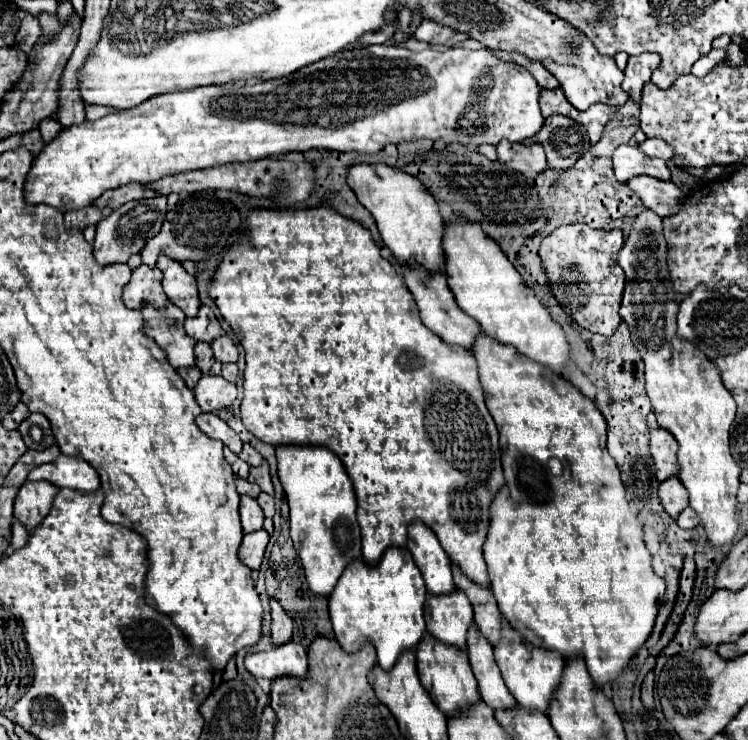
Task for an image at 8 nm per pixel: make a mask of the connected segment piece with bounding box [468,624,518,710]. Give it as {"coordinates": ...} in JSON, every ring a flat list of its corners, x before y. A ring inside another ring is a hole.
{"coordinates":[[472,624,470,632,468,632,468,658,472,662,472,672,478,680,482,700,492,710,516,708,518,704,514,704,514,696,510,696,510,692,502,680,500,668,494,660,494,648,478,632,476,624]]}

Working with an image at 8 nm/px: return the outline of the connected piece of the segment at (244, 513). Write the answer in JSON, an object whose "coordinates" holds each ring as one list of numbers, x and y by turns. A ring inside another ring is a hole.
{"coordinates":[[242,496,242,498,240,498,240,518,242,518,242,528,244,528,244,532,256,532,256,530,262,528,264,512,262,512,262,508,256,504,254,498]]}

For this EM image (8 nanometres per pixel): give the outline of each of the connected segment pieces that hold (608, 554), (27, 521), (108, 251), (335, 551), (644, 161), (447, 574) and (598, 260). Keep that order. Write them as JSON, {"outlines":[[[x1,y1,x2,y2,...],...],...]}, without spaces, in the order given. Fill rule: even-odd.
{"outlines":[[[480,334,472,354,478,360,486,406,502,442,506,442,502,452,506,486,492,502,490,530,484,546,492,594,502,616,514,630,522,632,528,644,558,652,564,660,582,656,596,688,604,690,646,644,666,588,652,568,652,554,646,548,642,524,630,510,620,470,606,450,606,422,596,404,566,378,518,354,514,346,504,346],[550,458,562,462,564,472,560,476,550,474]],[[24,482,14,498,14,516,30,530,44,520,52,508,58,488,50,482]],[[166,196,142,198,134,202,126,202,122,208,114,210,110,216,102,218,96,224,96,240,94,240,94,258,100,264,126,262,132,254,140,252,148,238,156,236,166,218]],[[278,446,278,478,284,486,286,500,290,506,290,538,298,550,300,562,304,566,308,588,316,596,330,596,344,568,362,558,360,554,360,526,356,522,356,496,352,482,340,462,340,458,328,448,320,446]],[[624,144,618,150,614,150,612,162,614,162,614,174,620,182,626,182,628,178,638,174,654,176,664,181,670,180,670,170,664,160,648,158,636,146,630,146,630,144]],[[422,522,410,524,408,550,412,552,414,562,420,562,418,570,422,572,430,594,448,596,456,590,452,582,450,558,446,556,446,552,442,552,442,546,438,544,434,532,430,532,430,528]],[[566,224,548,234,538,250,544,272,548,276,548,288,554,298,560,302,564,312,578,322,578,326,610,336,618,328,622,288,626,284,624,272,618,264,618,252,624,244,624,232,614,230,598,230,588,224]]]}

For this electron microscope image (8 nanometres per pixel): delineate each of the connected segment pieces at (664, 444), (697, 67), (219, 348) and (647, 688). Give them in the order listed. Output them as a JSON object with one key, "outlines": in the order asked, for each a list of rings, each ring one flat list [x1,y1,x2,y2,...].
{"outlines":[[[664,428,650,430,650,454,654,458,656,478,660,482,678,474,676,448,678,448,678,442,670,432,666,432]],[[712,48,706,55,694,63,691,73,695,76,702,77,708,74,717,64,721,63,726,56,726,48]],[[220,336,218,340,214,340,212,344,214,350,214,358,220,362,236,362,238,360,238,350,234,346,234,342,230,340,230,336]],[[648,672,641,686,641,700,647,709,654,707,654,672]]]}

